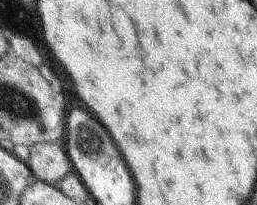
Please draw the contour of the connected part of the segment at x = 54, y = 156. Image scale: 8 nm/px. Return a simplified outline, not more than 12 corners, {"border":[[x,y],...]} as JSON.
{"border":[[65,142],[32,146],[36,179],[57,184],[75,170]]}

